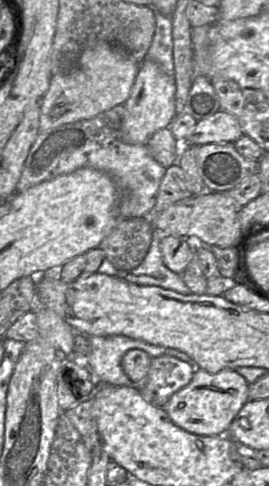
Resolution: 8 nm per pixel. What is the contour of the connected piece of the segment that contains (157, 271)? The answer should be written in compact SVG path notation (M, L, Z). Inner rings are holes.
M154 229L148 253L138 267L130 271L120 270L115 268L107 258L104 258L97 272L119 277L140 286L158 286L183 295L192 294L183 282L181 275L172 272L163 263L160 249L161 236L162 234Z

